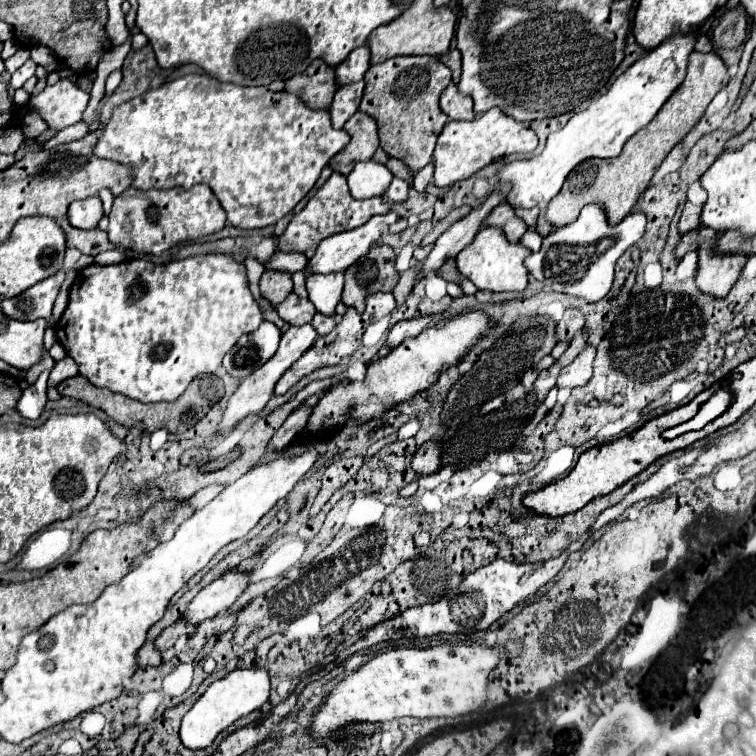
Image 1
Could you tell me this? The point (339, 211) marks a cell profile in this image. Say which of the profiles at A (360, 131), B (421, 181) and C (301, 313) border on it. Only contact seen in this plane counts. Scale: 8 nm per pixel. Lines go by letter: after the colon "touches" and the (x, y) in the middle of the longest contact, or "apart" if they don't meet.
A: touches (339, 172)
B: apart
C: apart

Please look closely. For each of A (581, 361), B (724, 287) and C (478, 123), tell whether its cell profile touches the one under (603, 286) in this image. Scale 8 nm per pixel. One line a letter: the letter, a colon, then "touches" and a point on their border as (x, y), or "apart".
A: apart
B: apart
C: apart

